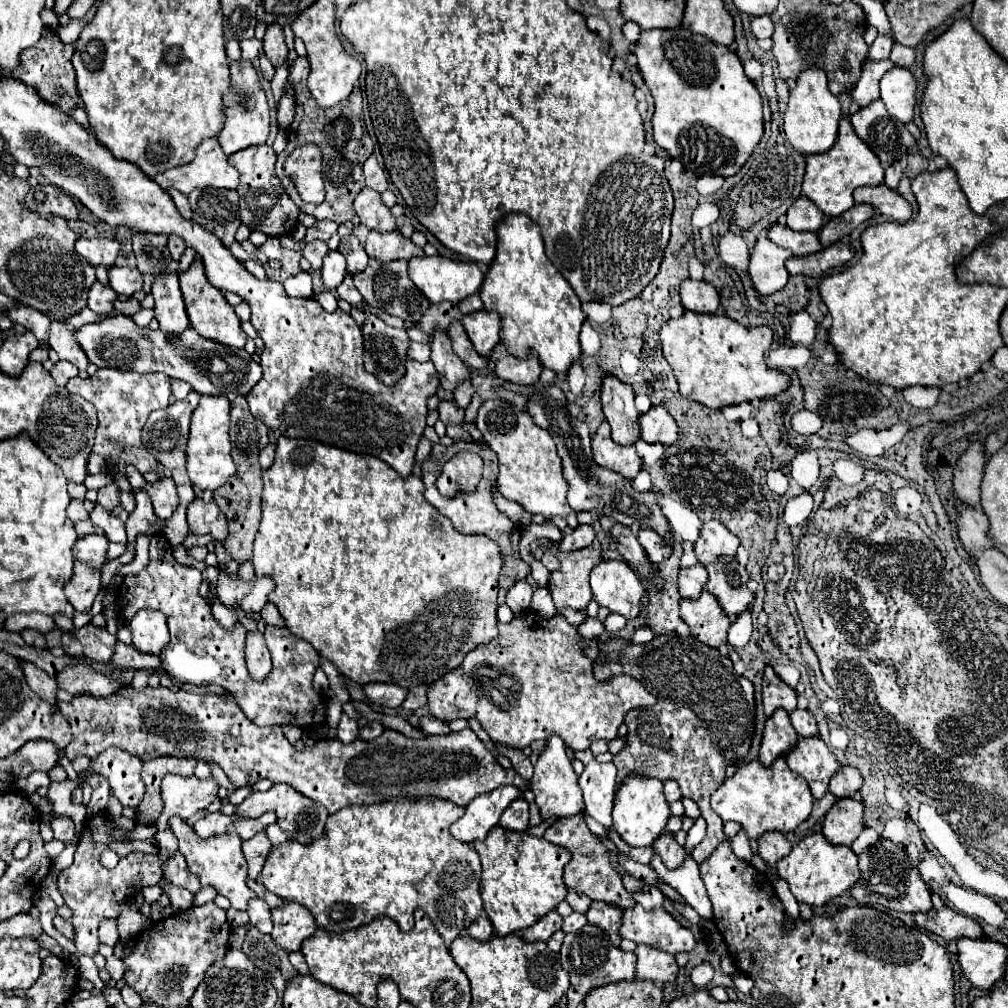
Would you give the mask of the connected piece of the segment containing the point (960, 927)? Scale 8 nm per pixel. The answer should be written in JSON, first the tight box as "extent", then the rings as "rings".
{"extent":[915,907,983,941],"rings":[[[943,907],[939,911],[931,909],[929,913],[917,913],[915,923],[925,931],[943,937],[945,941],[953,941],[961,937],[969,937],[969,939],[983,937],[983,929],[975,919],[965,917],[949,907]]]}

